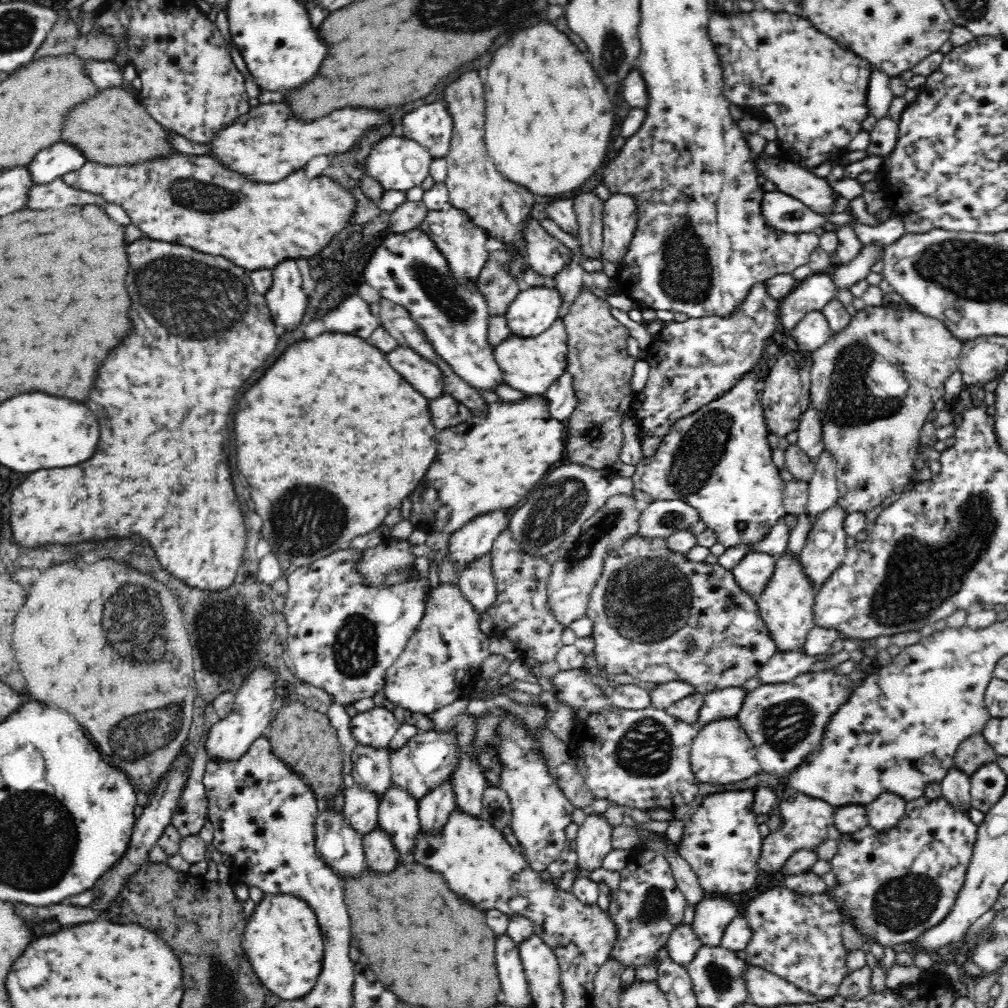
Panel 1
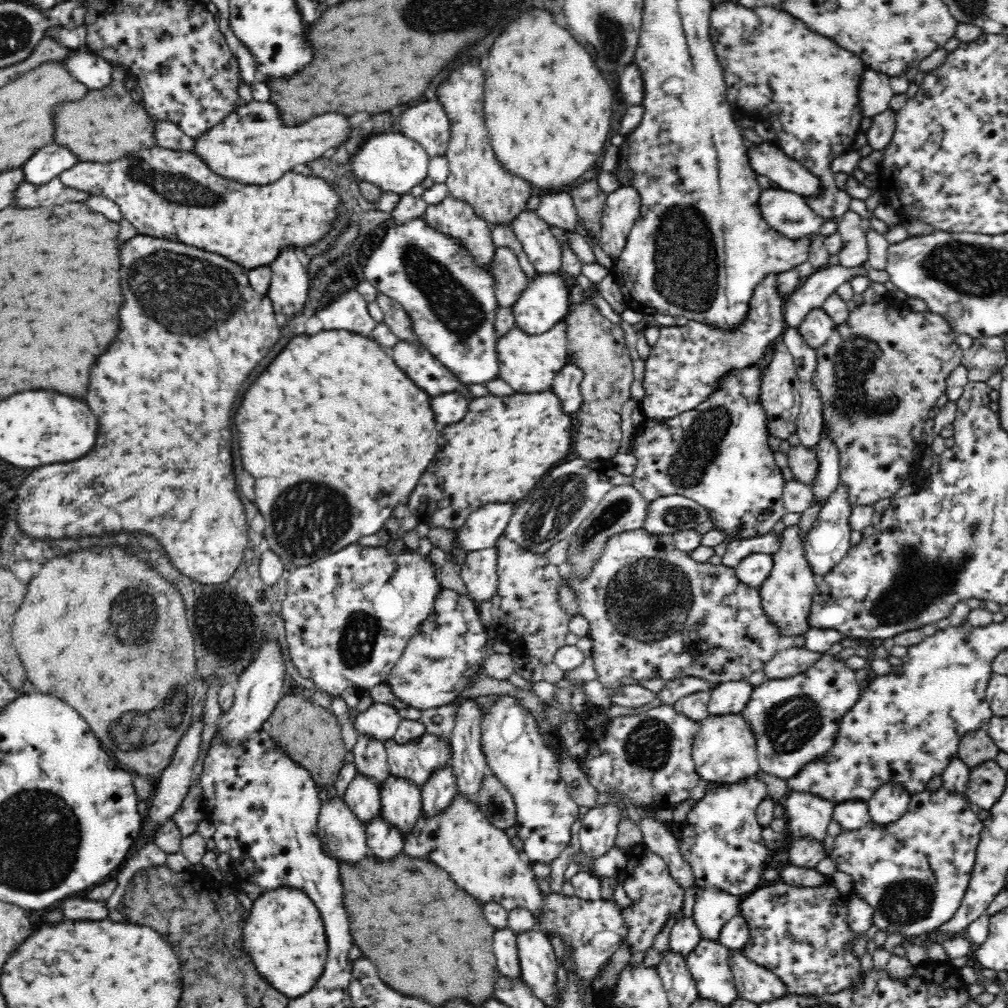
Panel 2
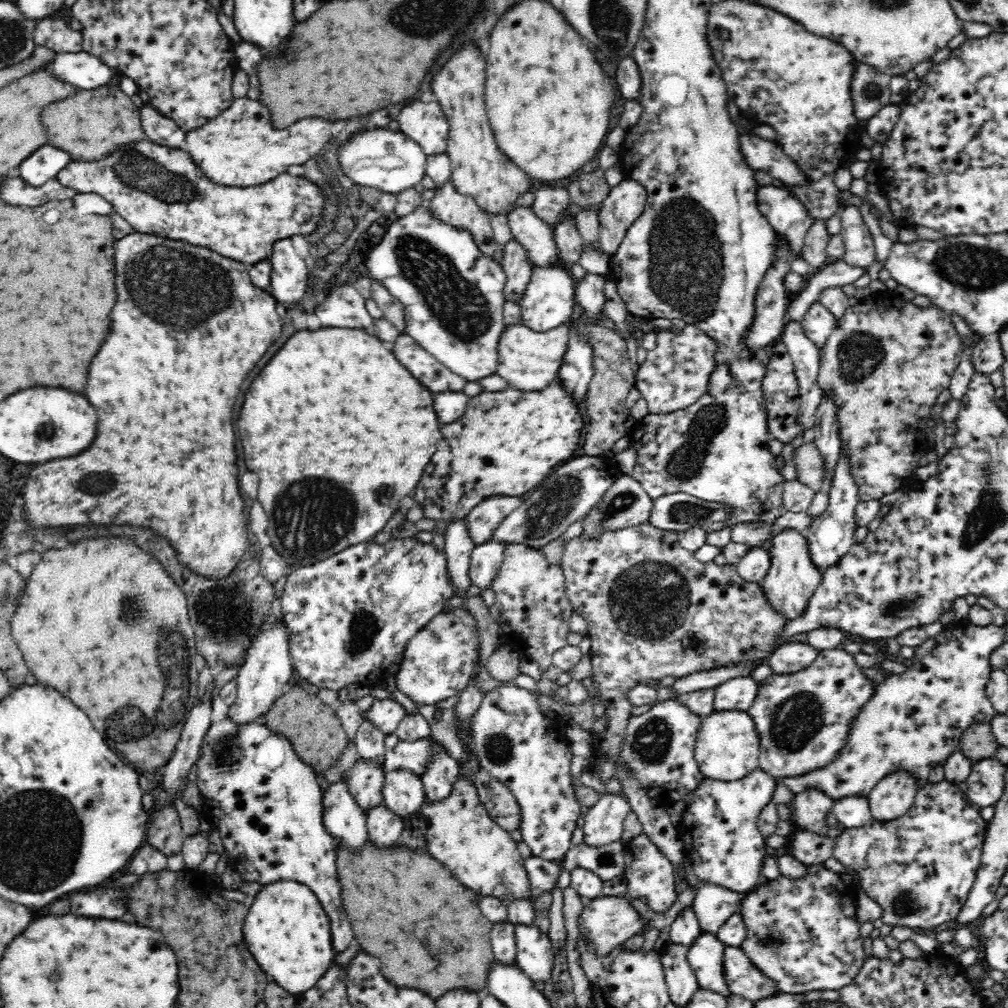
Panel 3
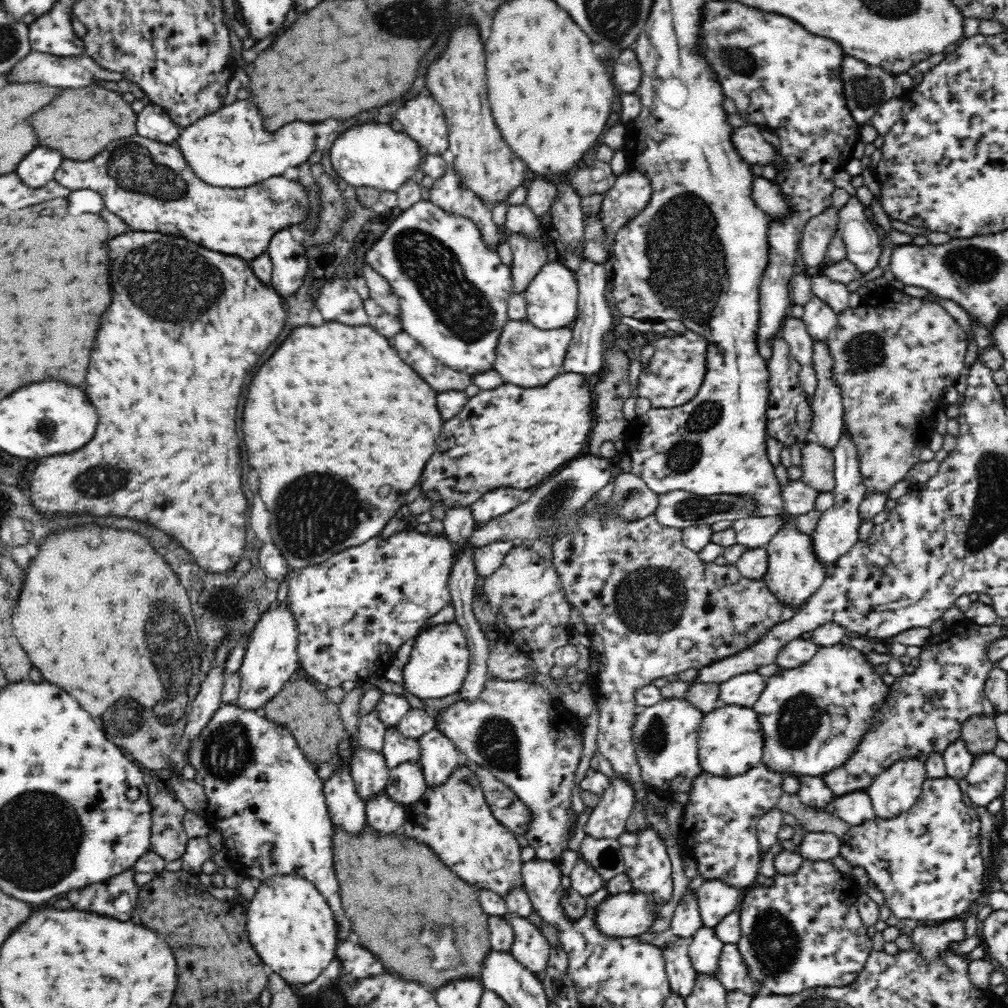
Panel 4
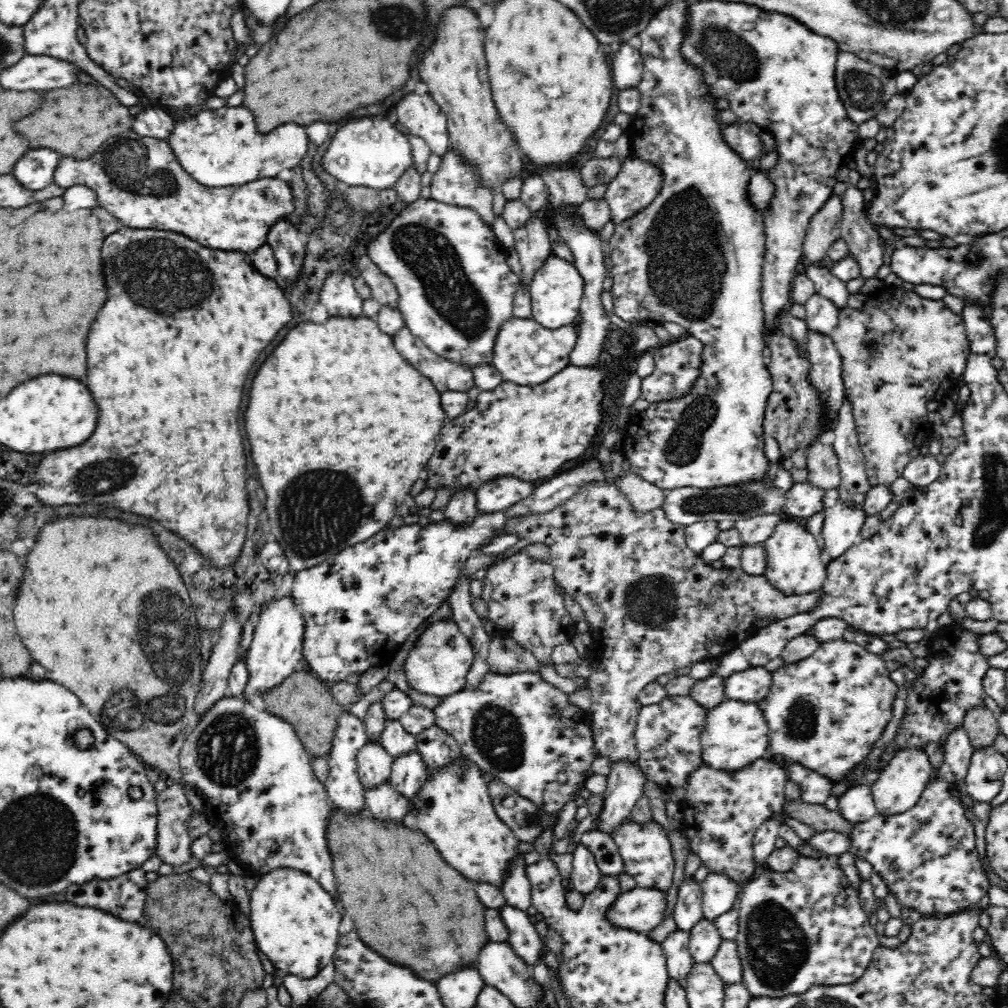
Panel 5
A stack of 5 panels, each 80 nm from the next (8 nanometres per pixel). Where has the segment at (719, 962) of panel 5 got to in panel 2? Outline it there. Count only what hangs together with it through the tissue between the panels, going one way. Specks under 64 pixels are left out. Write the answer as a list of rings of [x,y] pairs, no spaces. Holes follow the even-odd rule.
[[[731,951],[737,991],[743,999],[762,1004],[791,995],[779,976],[752,962],[742,951]]]

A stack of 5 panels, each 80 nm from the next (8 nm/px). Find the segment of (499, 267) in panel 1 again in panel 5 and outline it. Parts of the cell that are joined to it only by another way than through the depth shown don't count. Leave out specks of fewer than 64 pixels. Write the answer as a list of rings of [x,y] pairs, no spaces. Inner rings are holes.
[[[536,214],[526,223],[526,226],[512,230],[514,248],[518,253],[521,273],[518,275],[520,286],[528,286],[540,270],[546,259],[551,255],[548,230]]]

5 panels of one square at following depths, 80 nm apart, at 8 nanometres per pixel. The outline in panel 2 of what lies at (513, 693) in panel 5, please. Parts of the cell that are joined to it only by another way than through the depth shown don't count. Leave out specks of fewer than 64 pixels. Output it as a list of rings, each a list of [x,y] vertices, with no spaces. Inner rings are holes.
[[[500,696],[496,706],[483,714],[483,753],[491,774],[502,781],[516,806],[517,836],[523,842],[522,856],[529,864],[550,864],[570,844],[570,826],[578,818],[578,806],[560,778],[558,757],[538,732],[535,717],[514,700]]]

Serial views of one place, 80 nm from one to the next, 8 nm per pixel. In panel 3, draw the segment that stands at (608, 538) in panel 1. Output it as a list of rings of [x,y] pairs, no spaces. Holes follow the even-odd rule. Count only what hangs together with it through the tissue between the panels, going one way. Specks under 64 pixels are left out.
[[[623,474],[612,483],[598,506],[592,509],[582,520],[582,532],[578,537],[582,538],[582,540],[593,539],[603,535],[606,531],[640,526],[649,520],[652,504],[652,498],[642,488],[642,485],[631,475]]]

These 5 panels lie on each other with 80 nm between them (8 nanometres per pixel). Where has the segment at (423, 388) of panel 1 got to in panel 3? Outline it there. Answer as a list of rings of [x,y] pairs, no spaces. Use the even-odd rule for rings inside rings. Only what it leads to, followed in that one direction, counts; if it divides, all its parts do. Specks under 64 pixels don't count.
[[[408,334],[396,338],[394,354],[398,362],[402,362],[402,366],[406,366],[414,378],[432,392],[462,391],[466,384],[466,379],[444,366]]]

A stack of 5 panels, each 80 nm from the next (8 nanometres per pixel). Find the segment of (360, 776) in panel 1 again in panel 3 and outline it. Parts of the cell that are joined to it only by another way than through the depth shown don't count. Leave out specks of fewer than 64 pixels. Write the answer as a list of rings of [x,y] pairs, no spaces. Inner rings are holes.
[[[363,721],[355,737],[355,747],[359,758],[370,761],[370,763],[383,769],[385,739],[386,736],[378,728]]]

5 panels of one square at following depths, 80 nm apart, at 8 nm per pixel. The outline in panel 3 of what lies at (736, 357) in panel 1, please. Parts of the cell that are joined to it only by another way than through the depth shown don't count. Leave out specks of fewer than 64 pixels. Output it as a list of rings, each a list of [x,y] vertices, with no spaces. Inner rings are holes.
[[[780,235],[780,250],[776,252],[778,262],[768,269],[762,282],[759,284],[756,296],[754,298],[755,314],[752,325],[746,334],[744,334],[744,345],[748,347],[752,357],[758,356],[761,349],[769,349],[772,344],[780,340],[781,334],[787,326],[787,311],[790,304],[791,294],[784,288],[784,276],[791,271],[791,248],[789,247],[786,236]],[[686,325],[682,330],[674,328],[657,332],[657,343],[653,350],[648,350],[647,357],[635,372],[635,387],[641,392],[650,414],[670,414],[675,410],[692,406],[707,390],[711,374],[717,367],[715,354],[719,342],[709,334],[694,327]]]

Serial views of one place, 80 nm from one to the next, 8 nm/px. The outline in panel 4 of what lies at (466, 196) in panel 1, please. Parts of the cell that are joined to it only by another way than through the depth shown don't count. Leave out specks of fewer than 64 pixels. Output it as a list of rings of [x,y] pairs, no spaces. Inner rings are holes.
[[[464,24],[460,28],[454,28],[454,32],[448,40],[446,52],[428,68],[426,84],[436,102],[441,104],[445,114],[449,134],[450,166],[456,171],[465,190],[474,192],[484,203],[493,208],[499,203],[507,205],[508,197],[510,198],[514,194],[514,190],[525,186],[526,166],[520,161],[520,158],[514,155],[514,152],[510,151],[510,147],[502,139],[500,129],[494,123],[494,118],[490,113],[490,104],[486,98],[486,58],[484,58],[482,50],[484,50],[484,46],[482,46],[478,30],[474,26]]]

